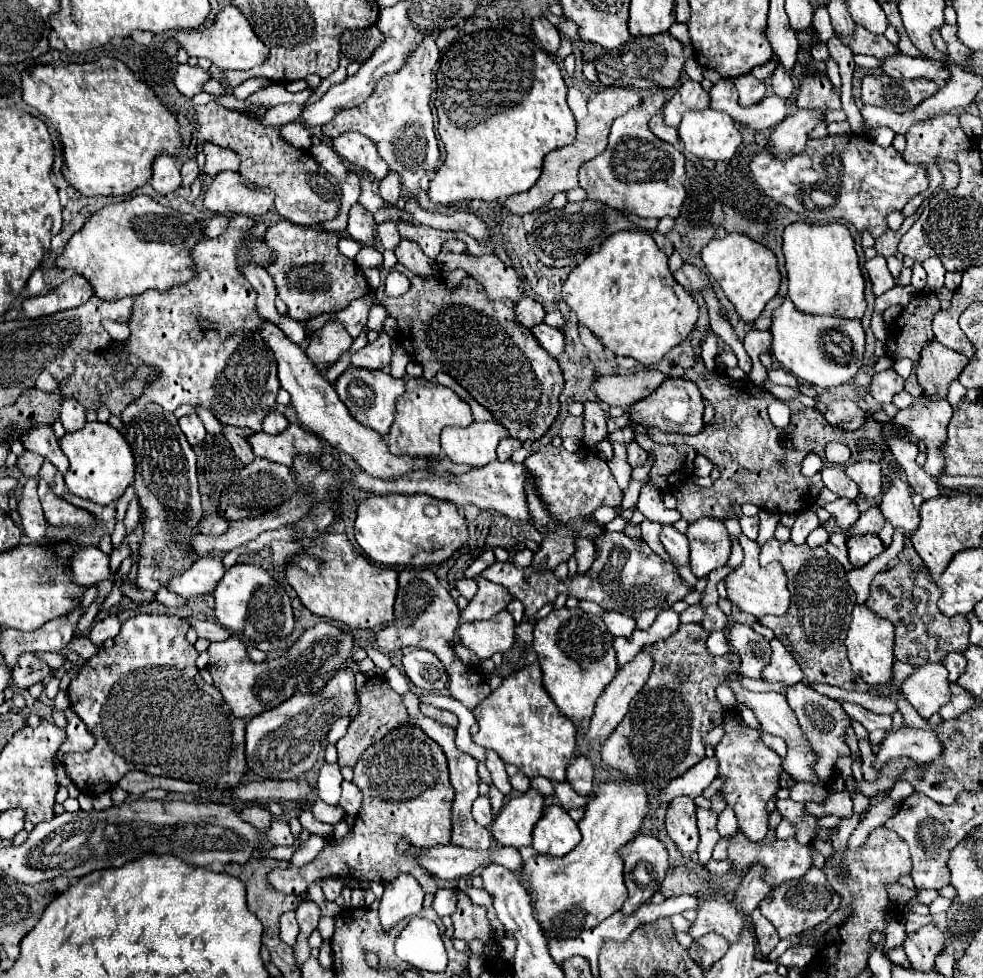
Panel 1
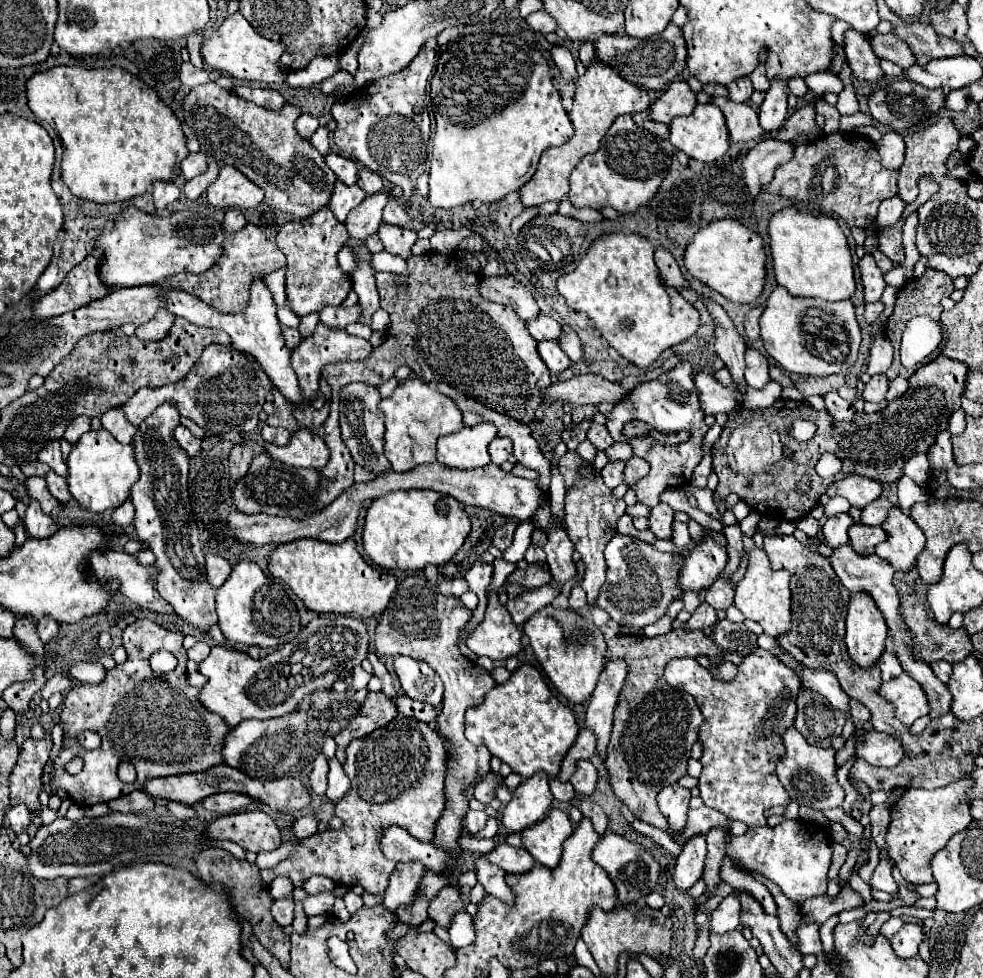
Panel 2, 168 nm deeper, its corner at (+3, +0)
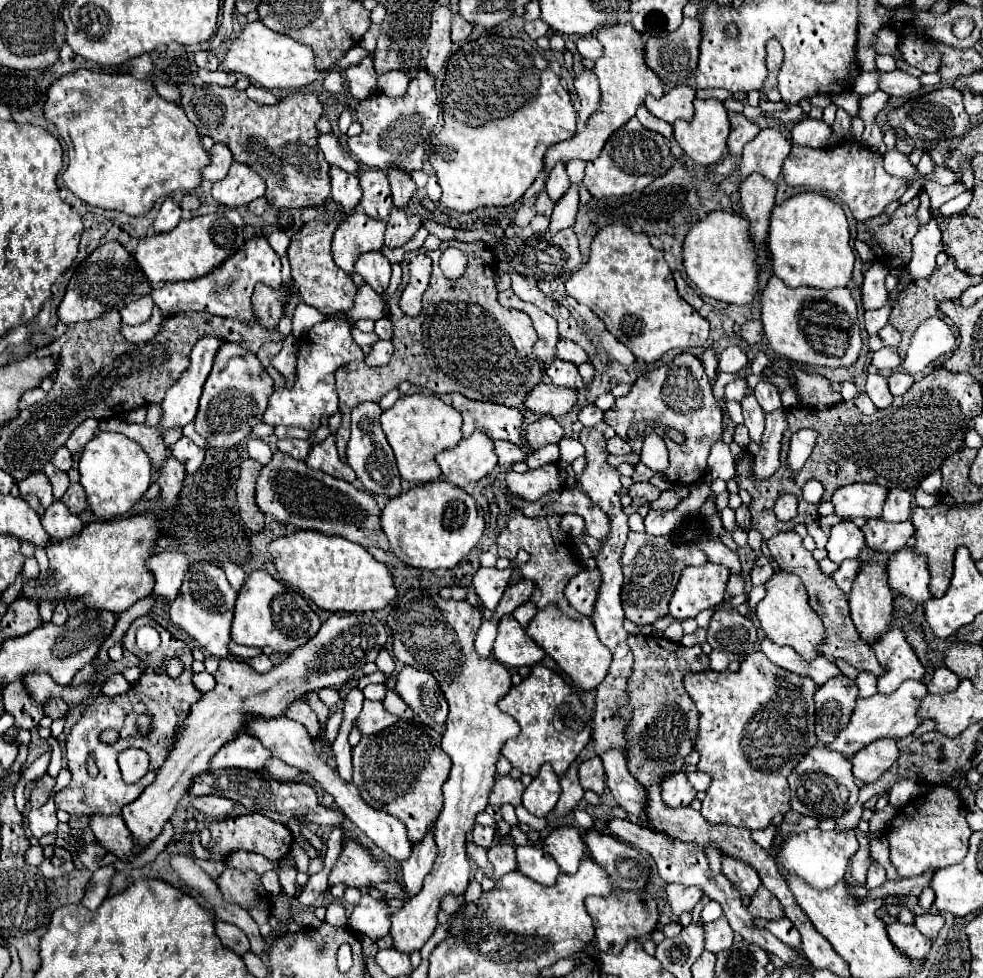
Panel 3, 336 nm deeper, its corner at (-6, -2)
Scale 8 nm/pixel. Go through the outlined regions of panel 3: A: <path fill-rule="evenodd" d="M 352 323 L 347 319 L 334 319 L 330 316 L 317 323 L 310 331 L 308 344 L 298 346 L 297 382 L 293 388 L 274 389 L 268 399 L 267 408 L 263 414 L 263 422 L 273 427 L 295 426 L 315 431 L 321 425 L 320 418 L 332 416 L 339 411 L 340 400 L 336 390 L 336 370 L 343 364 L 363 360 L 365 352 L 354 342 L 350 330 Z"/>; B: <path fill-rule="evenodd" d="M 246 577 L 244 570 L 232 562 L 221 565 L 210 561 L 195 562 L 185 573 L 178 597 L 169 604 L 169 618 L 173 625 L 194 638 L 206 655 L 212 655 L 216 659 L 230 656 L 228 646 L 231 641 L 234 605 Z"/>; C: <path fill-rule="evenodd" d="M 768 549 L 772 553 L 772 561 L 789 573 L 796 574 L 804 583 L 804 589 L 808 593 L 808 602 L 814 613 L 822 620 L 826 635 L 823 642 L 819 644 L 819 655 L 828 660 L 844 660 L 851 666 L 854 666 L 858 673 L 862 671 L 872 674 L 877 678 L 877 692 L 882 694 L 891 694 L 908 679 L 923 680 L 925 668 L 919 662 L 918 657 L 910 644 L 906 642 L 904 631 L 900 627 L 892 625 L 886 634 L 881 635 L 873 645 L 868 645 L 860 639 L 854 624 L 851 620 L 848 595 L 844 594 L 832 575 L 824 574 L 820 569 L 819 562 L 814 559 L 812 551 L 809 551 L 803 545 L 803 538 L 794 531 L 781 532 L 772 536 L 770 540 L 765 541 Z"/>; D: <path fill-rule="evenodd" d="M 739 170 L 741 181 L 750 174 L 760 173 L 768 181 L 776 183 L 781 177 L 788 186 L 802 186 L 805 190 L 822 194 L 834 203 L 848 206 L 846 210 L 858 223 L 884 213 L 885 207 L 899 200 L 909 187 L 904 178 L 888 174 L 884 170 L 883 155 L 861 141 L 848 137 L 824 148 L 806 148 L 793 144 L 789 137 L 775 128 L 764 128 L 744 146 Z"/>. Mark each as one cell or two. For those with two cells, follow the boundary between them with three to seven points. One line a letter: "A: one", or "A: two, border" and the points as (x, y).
A: one
B: two, border (221, 565), (220, 567), (225, 578), (237, 591)
C: two, border (871, 645), (875, 658), (883, 669), (883, 674), (878, 680)
D: two, border (793, 144), (789, 155), (782, 164), (781, 176)

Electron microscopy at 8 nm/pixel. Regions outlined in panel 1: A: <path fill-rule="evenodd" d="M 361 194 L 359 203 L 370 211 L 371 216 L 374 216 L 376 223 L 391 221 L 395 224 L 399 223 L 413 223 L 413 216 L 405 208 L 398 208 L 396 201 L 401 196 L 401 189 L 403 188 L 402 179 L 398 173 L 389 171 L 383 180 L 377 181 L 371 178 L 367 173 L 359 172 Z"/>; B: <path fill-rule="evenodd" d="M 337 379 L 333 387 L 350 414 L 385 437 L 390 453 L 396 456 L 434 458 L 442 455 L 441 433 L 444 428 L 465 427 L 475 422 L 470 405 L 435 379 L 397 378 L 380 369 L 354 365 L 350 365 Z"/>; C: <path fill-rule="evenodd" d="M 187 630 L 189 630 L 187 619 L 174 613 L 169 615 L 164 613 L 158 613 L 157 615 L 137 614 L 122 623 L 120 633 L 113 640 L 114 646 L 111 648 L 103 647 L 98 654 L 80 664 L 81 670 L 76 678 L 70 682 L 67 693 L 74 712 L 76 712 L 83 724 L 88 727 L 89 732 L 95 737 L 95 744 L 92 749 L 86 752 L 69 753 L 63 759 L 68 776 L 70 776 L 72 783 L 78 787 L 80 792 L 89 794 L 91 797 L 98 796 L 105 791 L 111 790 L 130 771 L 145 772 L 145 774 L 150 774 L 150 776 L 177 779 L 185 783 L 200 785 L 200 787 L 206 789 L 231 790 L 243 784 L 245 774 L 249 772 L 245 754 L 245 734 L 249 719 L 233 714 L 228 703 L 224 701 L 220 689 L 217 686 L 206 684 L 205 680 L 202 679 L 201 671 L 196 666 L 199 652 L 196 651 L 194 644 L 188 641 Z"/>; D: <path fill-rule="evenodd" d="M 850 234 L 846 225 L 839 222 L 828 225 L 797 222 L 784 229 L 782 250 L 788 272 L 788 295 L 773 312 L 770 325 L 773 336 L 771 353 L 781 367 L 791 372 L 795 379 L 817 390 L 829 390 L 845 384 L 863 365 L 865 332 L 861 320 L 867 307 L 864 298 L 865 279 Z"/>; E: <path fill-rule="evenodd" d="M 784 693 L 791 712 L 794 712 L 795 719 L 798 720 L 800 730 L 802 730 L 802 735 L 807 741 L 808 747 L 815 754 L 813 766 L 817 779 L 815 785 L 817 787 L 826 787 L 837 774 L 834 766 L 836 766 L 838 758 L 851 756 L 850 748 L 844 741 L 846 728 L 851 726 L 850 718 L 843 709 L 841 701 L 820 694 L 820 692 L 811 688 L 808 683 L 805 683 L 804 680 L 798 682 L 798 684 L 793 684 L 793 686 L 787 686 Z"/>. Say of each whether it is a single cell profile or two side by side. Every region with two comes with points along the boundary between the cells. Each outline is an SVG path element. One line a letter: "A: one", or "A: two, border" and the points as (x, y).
A: two, border (379, 181), (379, 193), (387, 201), (394, 203)
B: two, border (406, 377), (404, 391), (396, 400), (393, 419), (385, 437)
C: one
D: two, border (786, 297), (805, 314), (831, 315), (833, 317), (858, 319), (860, 321)
E: one

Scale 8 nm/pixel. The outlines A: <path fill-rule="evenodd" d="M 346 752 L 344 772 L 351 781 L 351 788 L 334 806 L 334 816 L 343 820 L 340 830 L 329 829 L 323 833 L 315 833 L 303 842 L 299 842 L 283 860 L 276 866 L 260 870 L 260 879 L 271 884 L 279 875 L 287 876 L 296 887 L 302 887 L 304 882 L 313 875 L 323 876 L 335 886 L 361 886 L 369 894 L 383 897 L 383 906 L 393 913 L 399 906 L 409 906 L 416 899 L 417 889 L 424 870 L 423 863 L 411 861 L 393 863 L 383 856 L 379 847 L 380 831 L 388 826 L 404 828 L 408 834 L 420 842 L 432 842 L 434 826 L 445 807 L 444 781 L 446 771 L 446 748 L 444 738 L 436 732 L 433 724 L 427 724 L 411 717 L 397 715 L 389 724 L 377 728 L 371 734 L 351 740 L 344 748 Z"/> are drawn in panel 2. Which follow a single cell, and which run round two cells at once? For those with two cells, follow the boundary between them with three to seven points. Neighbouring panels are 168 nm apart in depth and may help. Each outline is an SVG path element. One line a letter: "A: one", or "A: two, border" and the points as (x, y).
A: two, border (395, 864), (387, 878), (387, 886), (383, 897)

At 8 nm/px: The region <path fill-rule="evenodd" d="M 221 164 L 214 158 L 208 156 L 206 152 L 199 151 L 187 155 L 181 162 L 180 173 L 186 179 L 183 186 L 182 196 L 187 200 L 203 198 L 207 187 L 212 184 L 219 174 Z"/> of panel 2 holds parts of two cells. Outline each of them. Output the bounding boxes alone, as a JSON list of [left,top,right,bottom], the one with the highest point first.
[[180,151,210,180],[182,157,221,200]]

